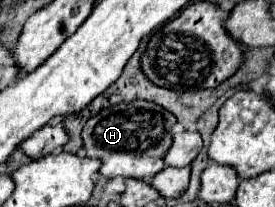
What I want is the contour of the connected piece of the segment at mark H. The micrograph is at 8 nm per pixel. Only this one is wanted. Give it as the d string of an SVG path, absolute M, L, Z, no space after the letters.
M149 101L119 103L109 109L103 109L85 123L81 133L83 147L89 159L101 161L99 175L103 175L105 179L133 177L147 181L165 167L161 157L165 155L165 149L169 149L171 127L175 123L177 119L169 111Z

